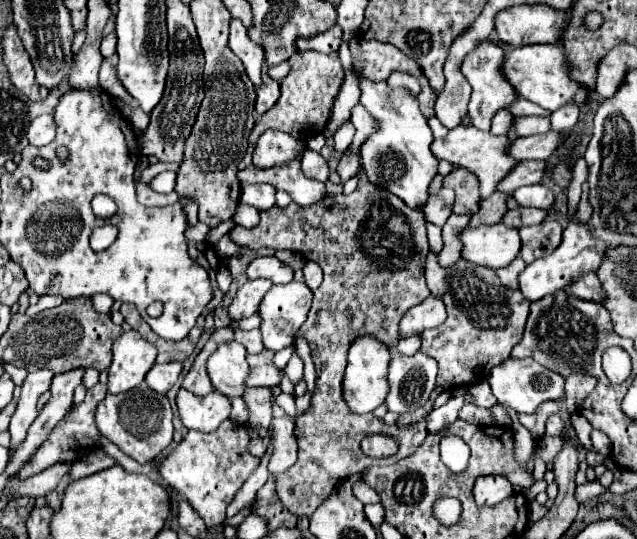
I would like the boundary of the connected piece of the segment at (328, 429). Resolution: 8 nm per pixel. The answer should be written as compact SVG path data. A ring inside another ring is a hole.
M364 171L358 173L358 177L358 189L352 195L330 195L308 207L296 203L288 207L274 205L260 213L256 227L244 229L242 225L234 225L228 233L242 249L290 249L318 263L324 271L322 291L314 291L308 319L296 333L308 339L316 365L312 411L296 419L300 447L296 465L276 477L278 499L296 517L312 515L342 479L358 475L370 465L388 466L409 457L428 433L427 416L416 425L388 426L374 419L374 415L354 415L342 397L342 377L350 341L372 333L388 347L396 347L402 315L430 295L424 281L424 261L428 255L424 213L410 209L396 195L368 183ZM374 433L395 436L399 443L397 453L381 459L368 457L360 449L360 441Z

